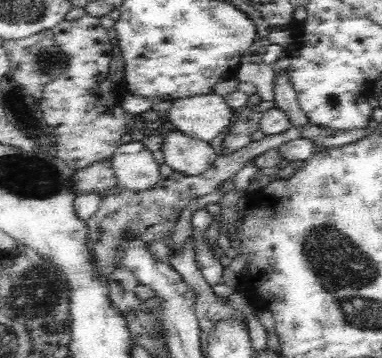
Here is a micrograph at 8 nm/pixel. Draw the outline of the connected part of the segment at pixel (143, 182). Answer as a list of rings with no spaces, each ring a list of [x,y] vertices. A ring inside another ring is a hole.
[[[139,140],[121,144],[110,164],[124,189],[149,189],[160,178],[160,166],[155,162],[153,152]]]

